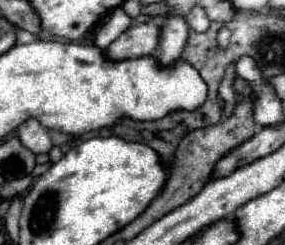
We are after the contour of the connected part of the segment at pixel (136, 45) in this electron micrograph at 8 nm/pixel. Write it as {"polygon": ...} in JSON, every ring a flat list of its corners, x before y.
{"polygon":[[133,24,117,40,113,40,105,50,109,60,133,60,141,56,151,56,159,44,159,26,157,24]]}

